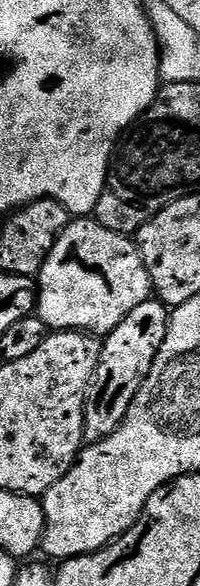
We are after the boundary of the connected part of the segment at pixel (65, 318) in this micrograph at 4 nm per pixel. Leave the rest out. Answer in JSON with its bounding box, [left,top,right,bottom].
[36,216,153,336]

